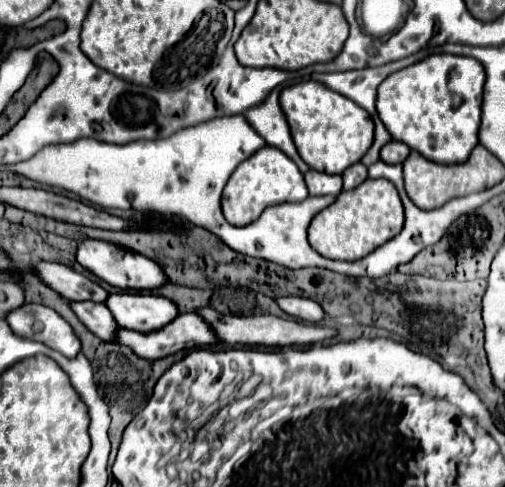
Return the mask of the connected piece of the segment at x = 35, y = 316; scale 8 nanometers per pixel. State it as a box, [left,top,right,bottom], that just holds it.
[6,303,82,359]

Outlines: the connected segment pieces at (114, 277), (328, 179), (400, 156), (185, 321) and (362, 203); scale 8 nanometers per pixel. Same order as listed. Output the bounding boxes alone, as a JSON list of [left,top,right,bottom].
[[76,239,166,289],[304,171,342,195],[380,141,410,163],[118,313,220,359],[308,179,404,261]]

